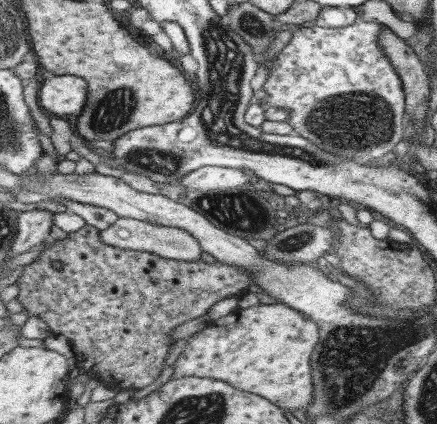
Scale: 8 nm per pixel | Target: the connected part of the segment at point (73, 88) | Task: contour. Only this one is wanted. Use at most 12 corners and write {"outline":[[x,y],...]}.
{"outline":[[53,76],[36,91],[45,114],[74,117],[85,80]]}

